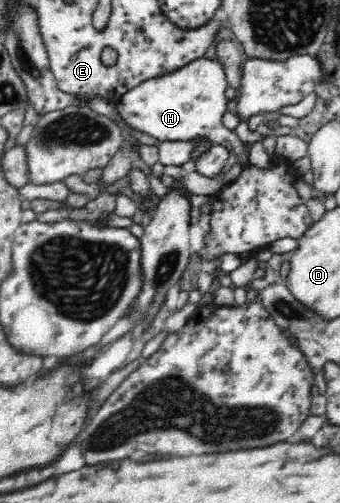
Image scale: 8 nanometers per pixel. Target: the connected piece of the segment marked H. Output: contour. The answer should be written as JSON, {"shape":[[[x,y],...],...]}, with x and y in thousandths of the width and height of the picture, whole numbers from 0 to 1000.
{"shape":[[[585,115],[482,147],[424,157],[344,197],[341,225],[376,254],[479,280],[609,276],[659,290],[691,306],[697,326],[724,334],[750,284],[709,280],[697,268],[653,250],[650,231],[668,221],[662,193],[668,159],[650,129],[624,117]]]}

